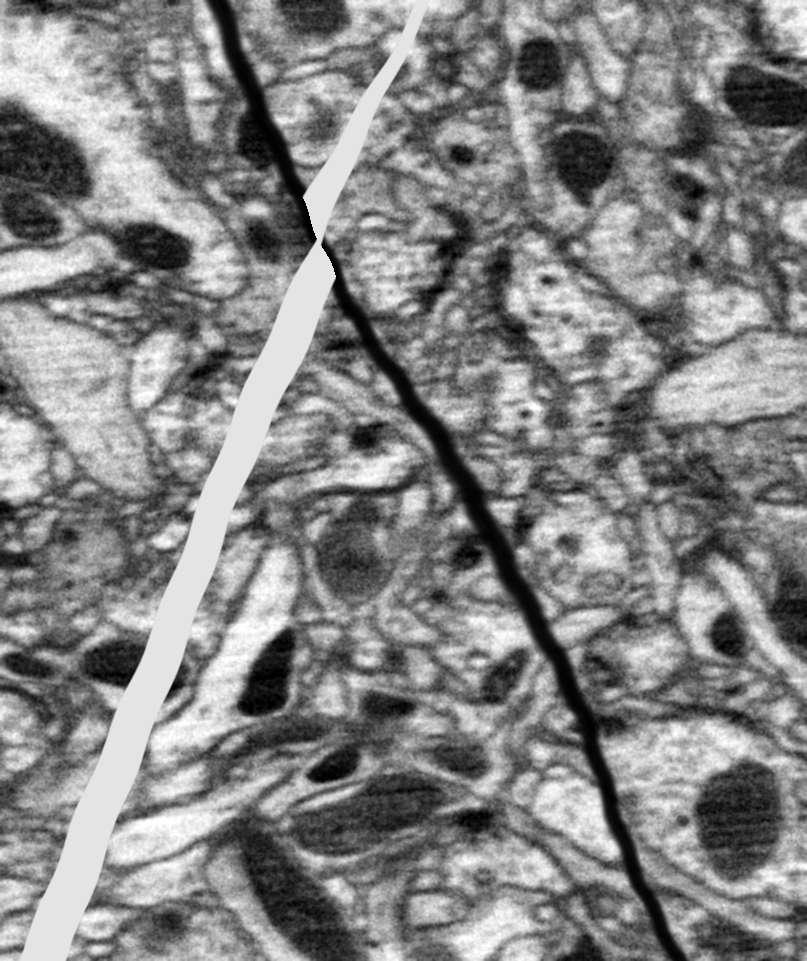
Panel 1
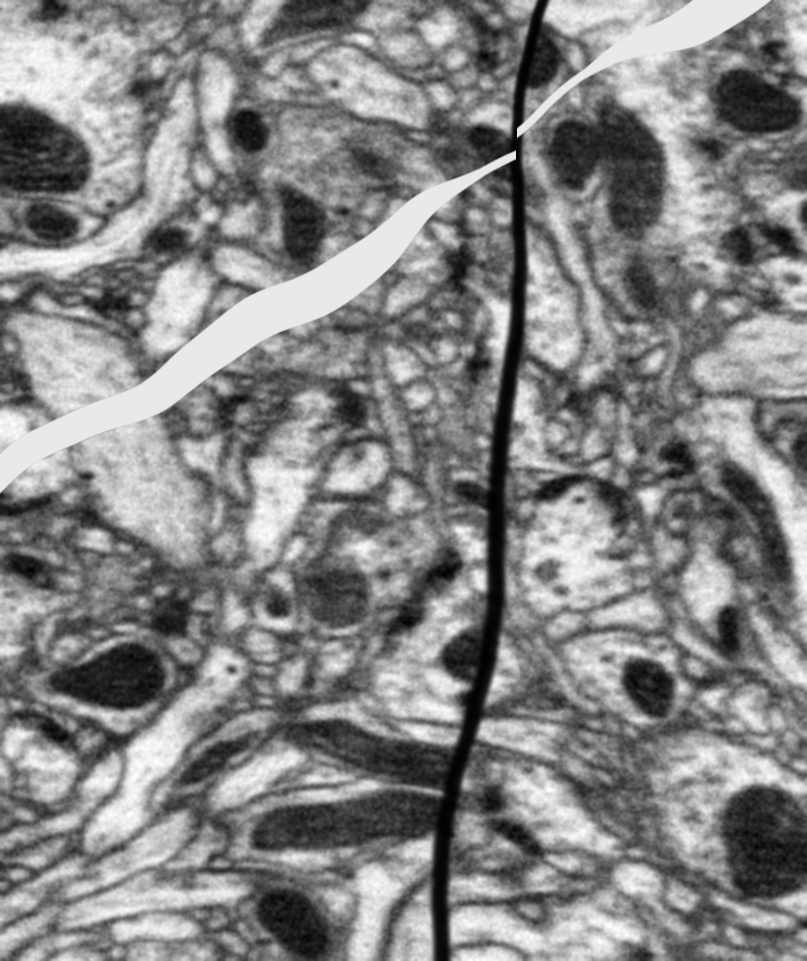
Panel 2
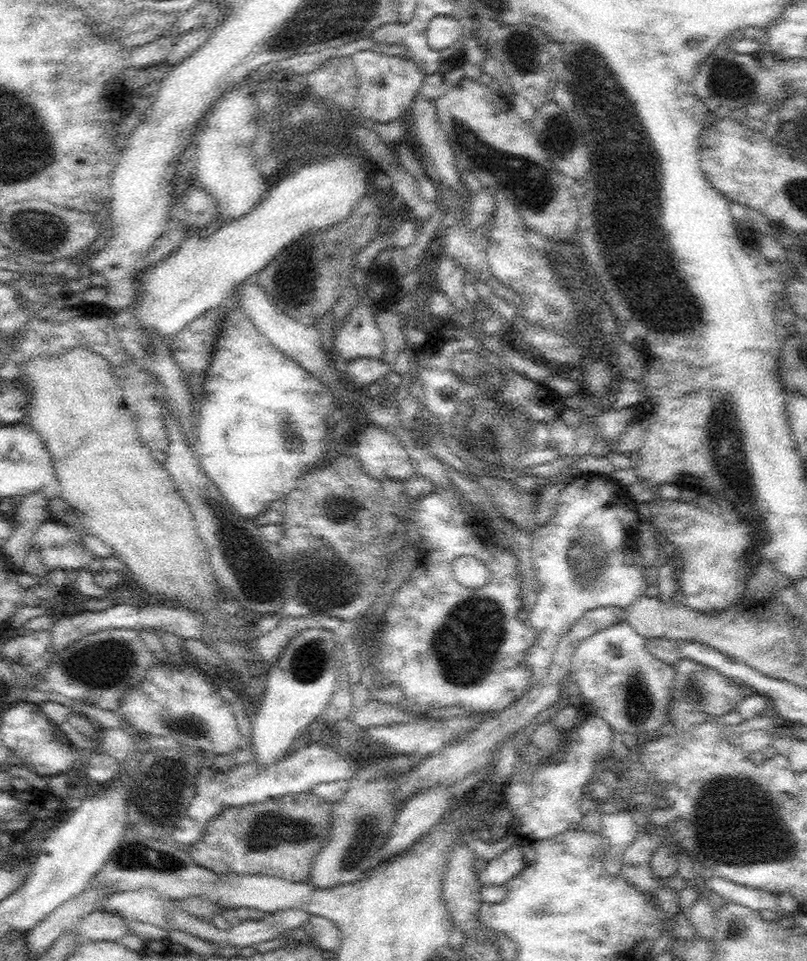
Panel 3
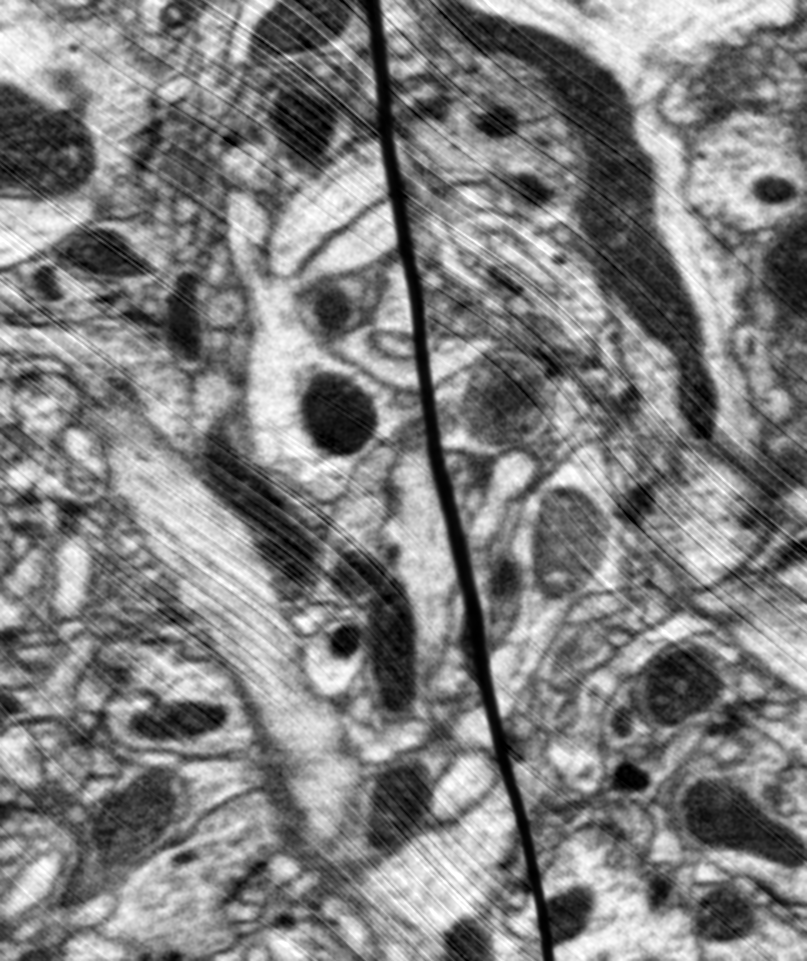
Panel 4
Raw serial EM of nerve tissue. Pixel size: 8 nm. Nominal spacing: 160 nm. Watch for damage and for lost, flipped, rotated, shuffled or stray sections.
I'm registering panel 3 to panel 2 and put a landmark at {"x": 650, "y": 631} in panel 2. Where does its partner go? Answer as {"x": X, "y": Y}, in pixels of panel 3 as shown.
{"x": 648, "y": 629}

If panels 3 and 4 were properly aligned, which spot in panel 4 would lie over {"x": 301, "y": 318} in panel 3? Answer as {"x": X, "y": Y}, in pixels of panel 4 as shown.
{"x": 347, "y": 321}

